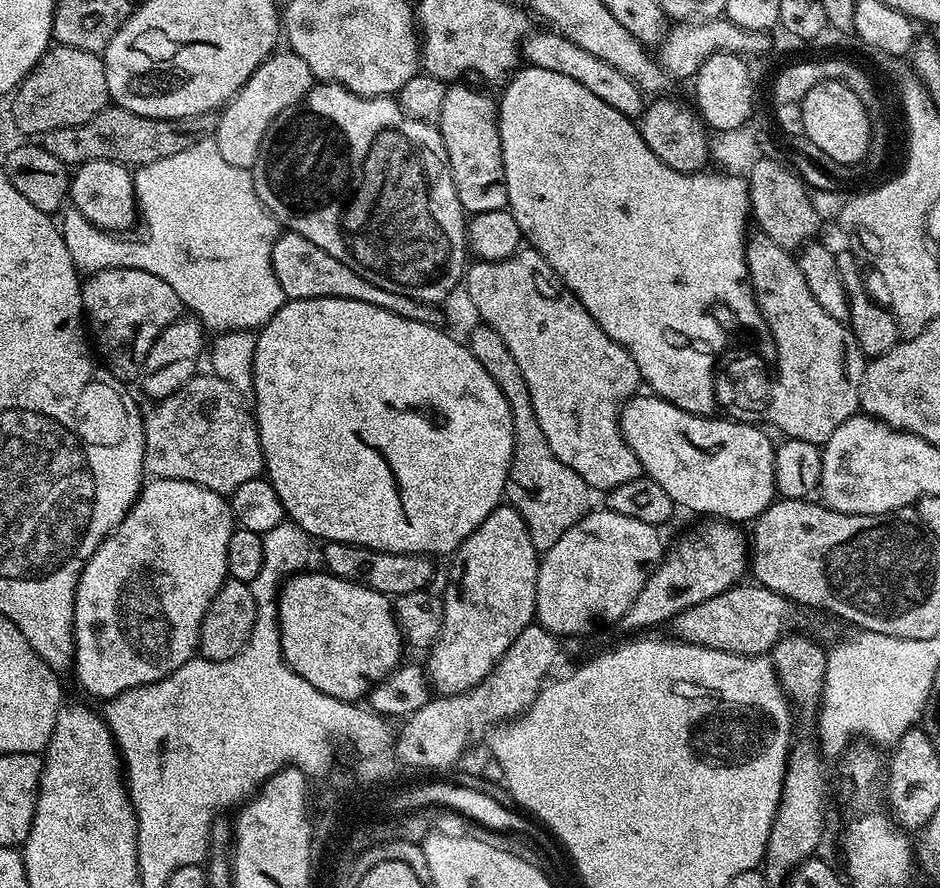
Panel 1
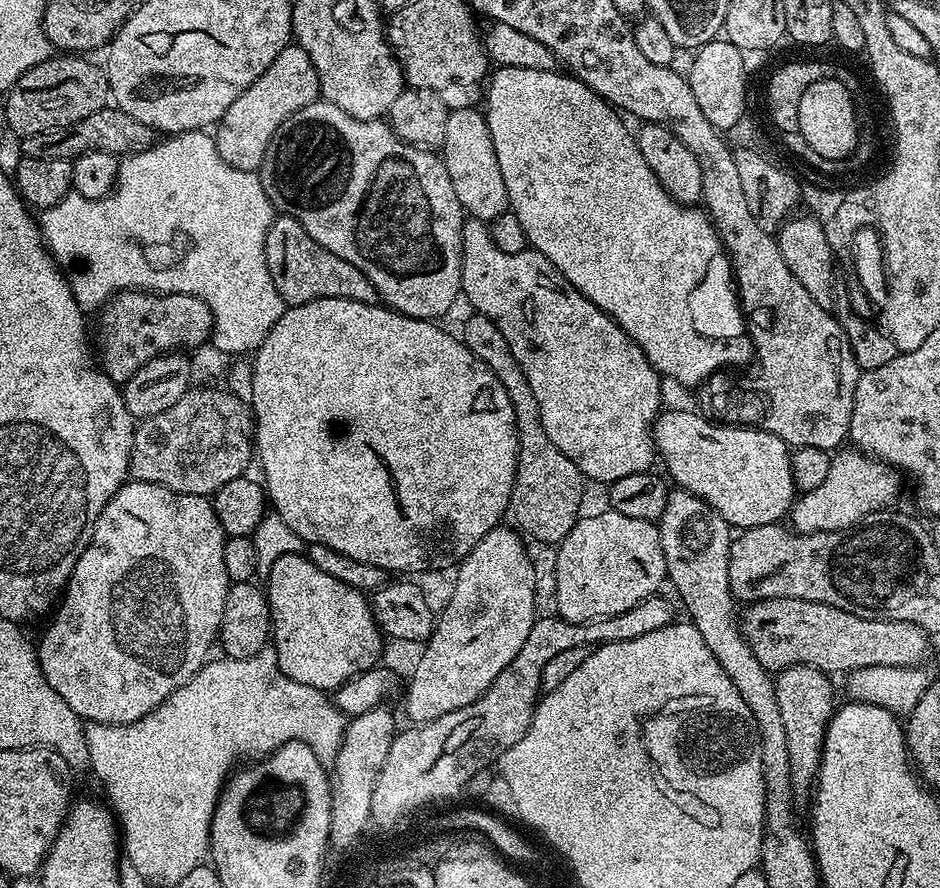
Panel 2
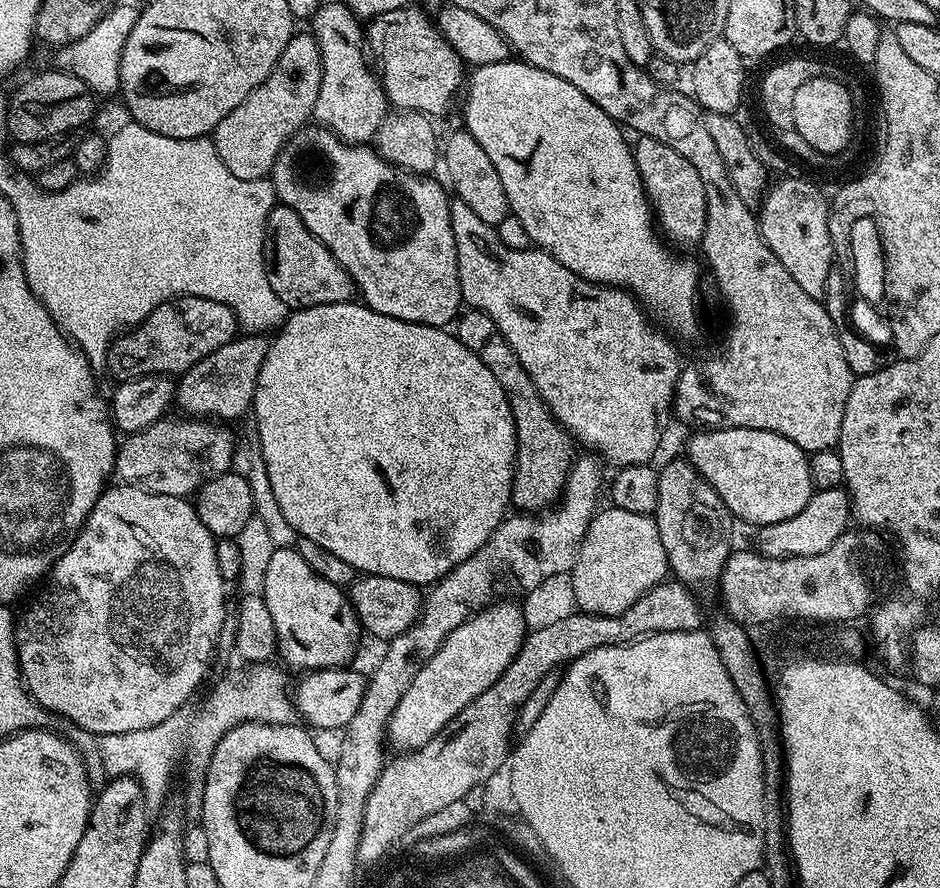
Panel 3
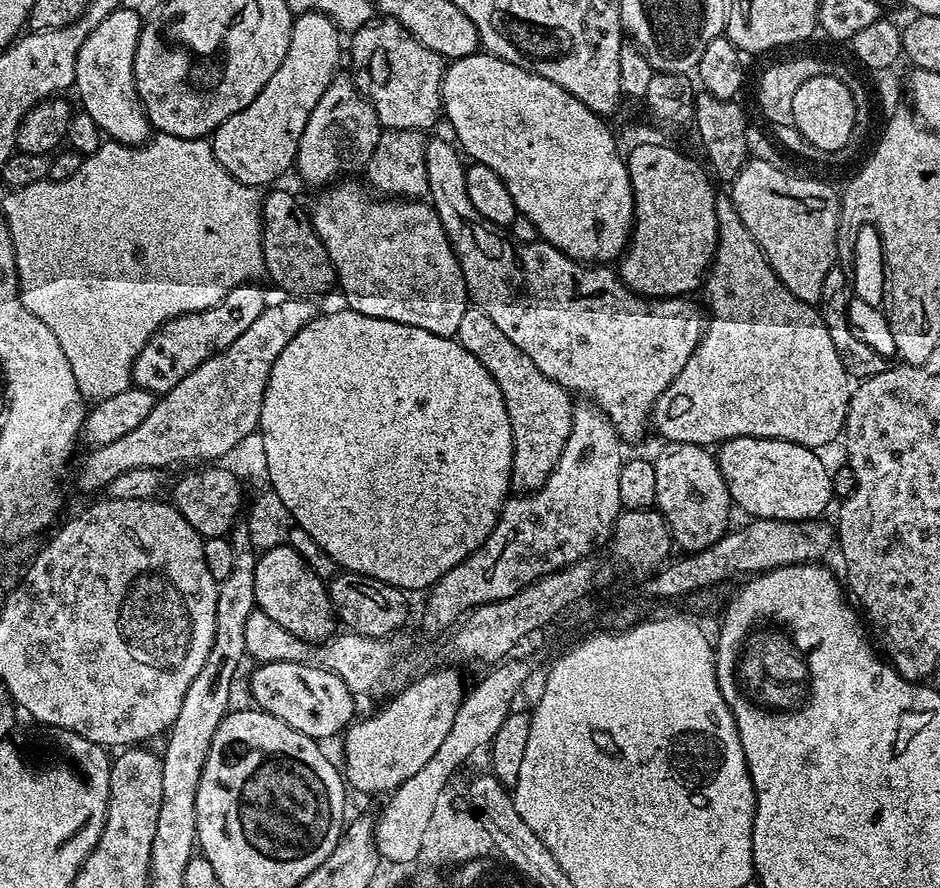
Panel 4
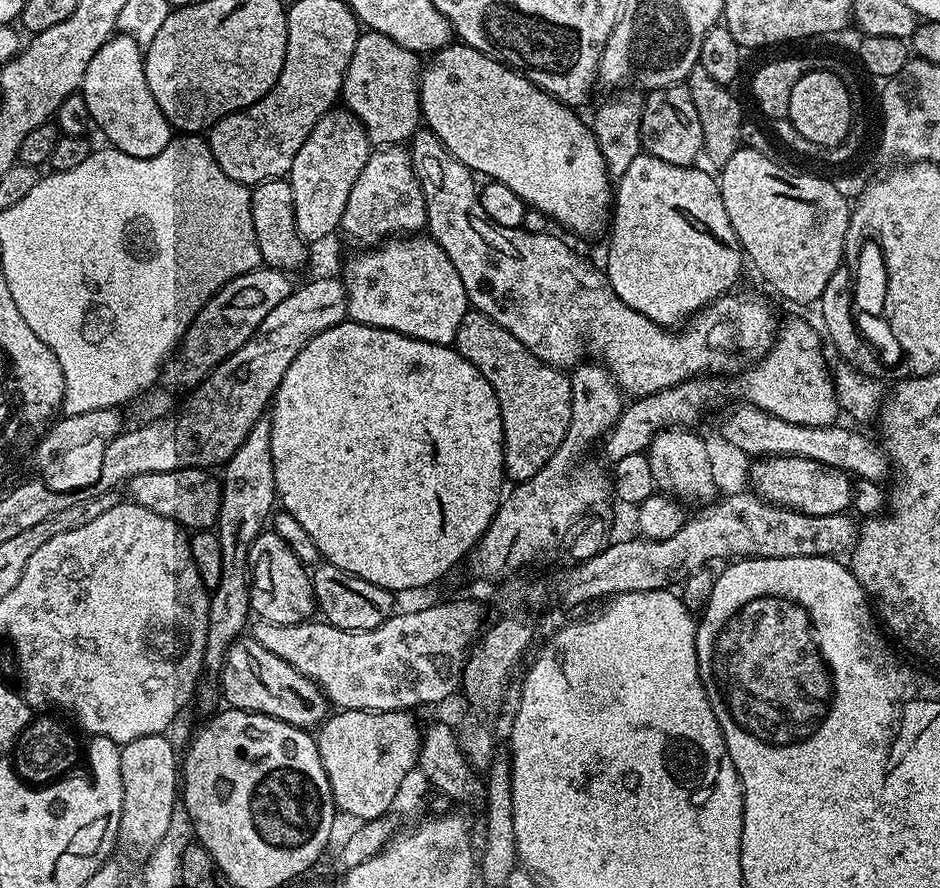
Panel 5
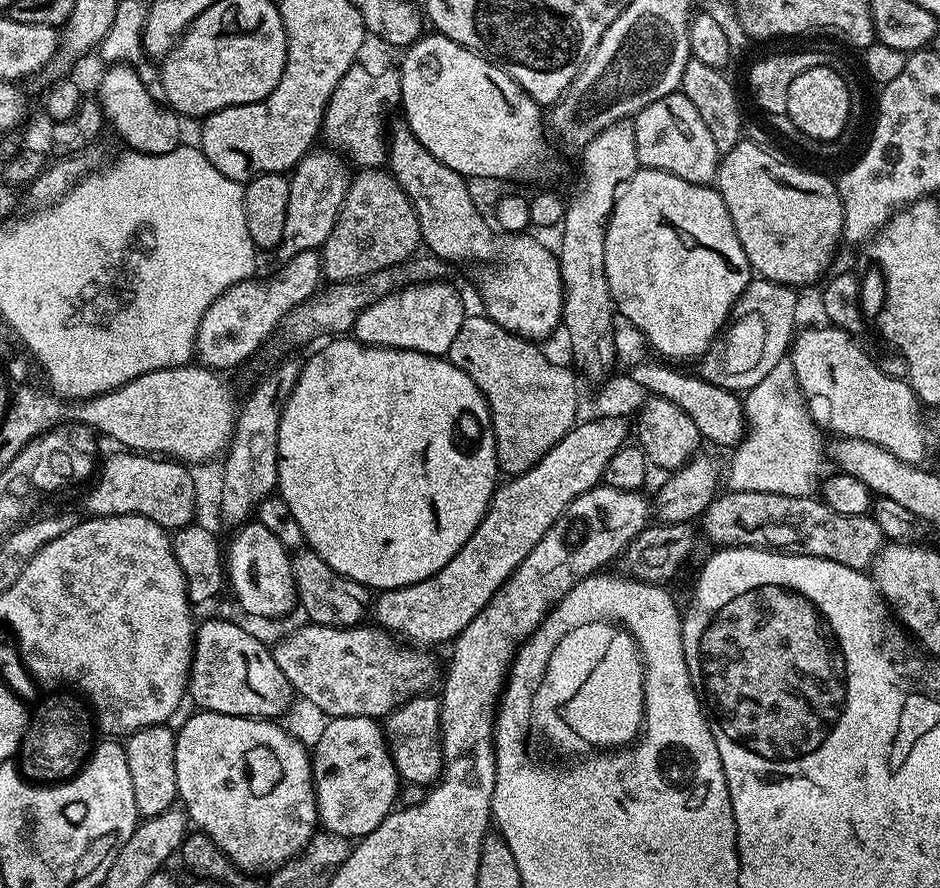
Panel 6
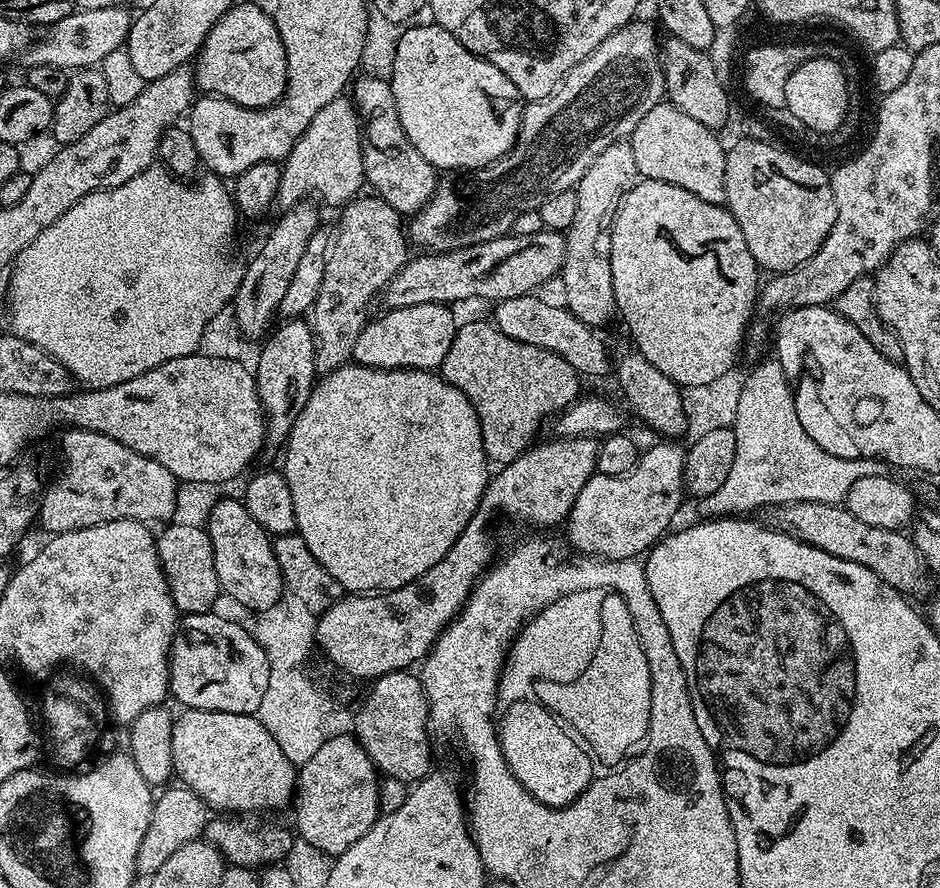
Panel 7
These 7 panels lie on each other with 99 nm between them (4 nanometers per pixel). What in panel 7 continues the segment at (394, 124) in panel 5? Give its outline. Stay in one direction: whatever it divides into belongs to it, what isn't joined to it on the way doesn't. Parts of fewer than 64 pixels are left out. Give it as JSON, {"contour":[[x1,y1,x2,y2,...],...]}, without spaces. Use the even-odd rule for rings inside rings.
{"contour":[[347,95,326,102,318,115,306,126,306,134,294,142,294,150,282,162,280,170,280,195,278,204,281,209,293,208,305,198,321,196,328,204,343,206,355,200,365,187,364,167,362,166,362,125,356,112,356,105]]}

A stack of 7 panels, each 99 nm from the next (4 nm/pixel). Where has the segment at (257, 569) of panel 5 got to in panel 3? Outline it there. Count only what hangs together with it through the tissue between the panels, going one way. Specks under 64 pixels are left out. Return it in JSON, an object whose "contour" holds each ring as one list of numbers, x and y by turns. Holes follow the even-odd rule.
{"contour":[[276,546,270,557,270,562,267,563,266,571,266,584,265,584,265,594,264,601,266,602,266,610,270,610,270,618,274,618,274,630,276,631,276,646,278,649,279,659,284,659,286,663,292,668,297,668,298,673,304,674,309,672,316,672,323,668,343,668,345,666,351,665,352,659,356,656,356,647,360,644,360,636,362,637,362,629,360,627,360,620,356,616,355,610,352,608,352,603,349,600,349,593,343,588,333,584,332,582,326,581,326,579,319,577,318,574,314,572,306,564,302,554,297,552,297,549,292,546]]}

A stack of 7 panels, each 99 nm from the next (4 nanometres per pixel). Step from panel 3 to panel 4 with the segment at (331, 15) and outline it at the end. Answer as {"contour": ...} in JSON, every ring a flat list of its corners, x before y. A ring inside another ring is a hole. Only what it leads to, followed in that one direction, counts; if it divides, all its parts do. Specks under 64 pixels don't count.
{"contour":[[337,75,326,86,326,94,318,98,318,106,314,106,314,114,310,114,306,130,302,130,295,171,300,171,306,183,319,186,331,186,341,178,351,177,356,174,352,172,359,168,361,171,370,162,381,131,380,119,371,102,356,91,355,83,347,75]]}

